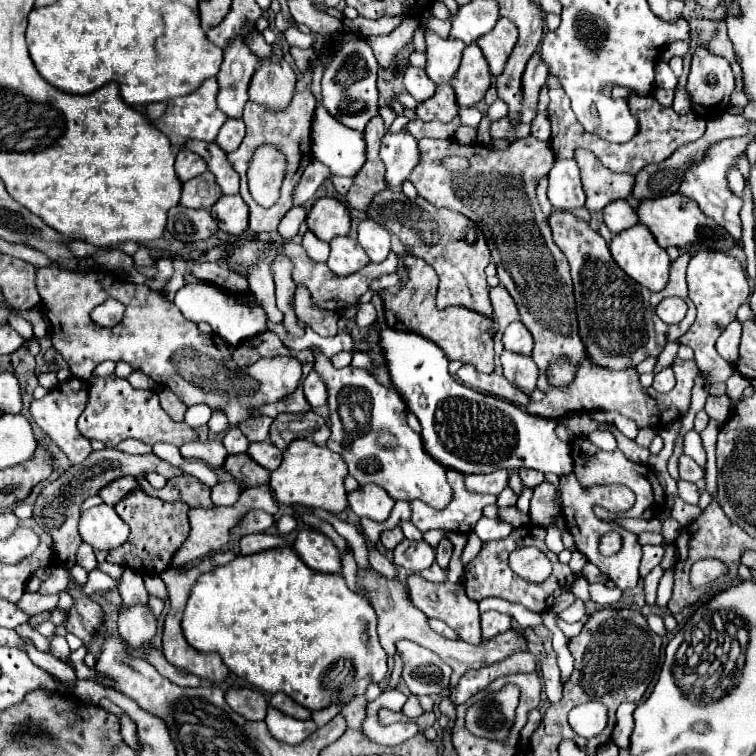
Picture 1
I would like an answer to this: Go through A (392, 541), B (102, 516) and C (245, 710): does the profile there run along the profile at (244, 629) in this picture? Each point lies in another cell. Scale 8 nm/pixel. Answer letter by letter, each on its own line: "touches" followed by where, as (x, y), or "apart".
A: apart
B: apart
C: touches (257, 688)

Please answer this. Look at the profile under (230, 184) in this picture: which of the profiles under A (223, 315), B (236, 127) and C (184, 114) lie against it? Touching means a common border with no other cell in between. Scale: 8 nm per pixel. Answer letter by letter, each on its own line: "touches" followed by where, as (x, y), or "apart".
A: apart
B: touches (220, 147)
C: touches (199, 140)

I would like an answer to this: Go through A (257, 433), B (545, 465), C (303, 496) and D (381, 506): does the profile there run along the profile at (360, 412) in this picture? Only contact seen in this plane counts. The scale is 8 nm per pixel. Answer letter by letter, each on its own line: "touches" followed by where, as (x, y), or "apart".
A: apart
B: touches (430, 454)
C: touches (340, 456)
D: touches (382, 488)

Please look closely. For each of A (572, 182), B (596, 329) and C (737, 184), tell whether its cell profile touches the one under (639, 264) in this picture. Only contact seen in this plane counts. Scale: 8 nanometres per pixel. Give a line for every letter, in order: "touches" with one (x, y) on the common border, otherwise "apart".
A: apart
B: touches (633, 278)
C: apart

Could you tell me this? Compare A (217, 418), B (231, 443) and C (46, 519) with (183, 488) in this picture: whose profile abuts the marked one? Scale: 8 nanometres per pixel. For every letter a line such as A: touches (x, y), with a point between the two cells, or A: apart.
A: apart
B: apart
C: touches (175, 476)

